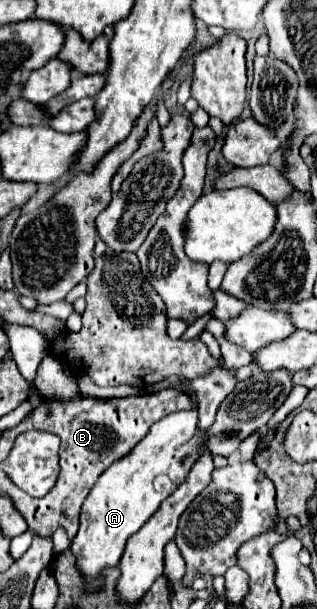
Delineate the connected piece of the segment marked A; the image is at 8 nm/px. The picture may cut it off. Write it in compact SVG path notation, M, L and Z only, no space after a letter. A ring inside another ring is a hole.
M196 410L164 416L128 456L106 468L94 484L82 506L80 532L72 540L72 552L78 556L78 568L82 570L90 592L100 588L100 570L120 562L126 540L136 534L158 510L160 502L186 480L194 460L198 460L198 448L204 444L204 434L196 430L196 422Z

